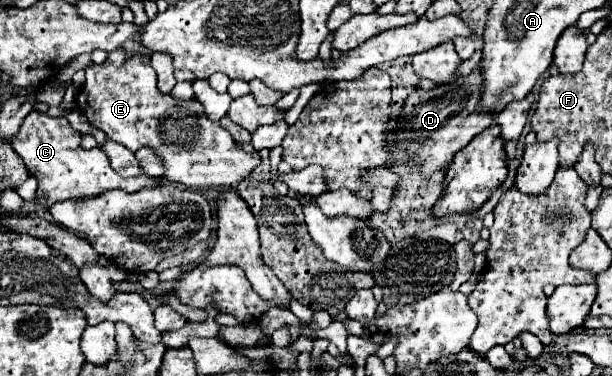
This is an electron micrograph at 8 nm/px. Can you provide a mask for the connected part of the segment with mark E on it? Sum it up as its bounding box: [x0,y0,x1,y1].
[77,50,259,188]

